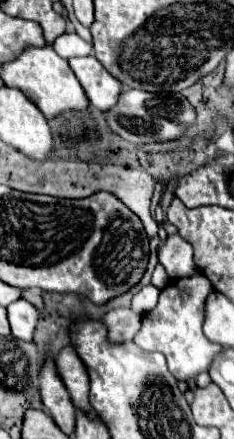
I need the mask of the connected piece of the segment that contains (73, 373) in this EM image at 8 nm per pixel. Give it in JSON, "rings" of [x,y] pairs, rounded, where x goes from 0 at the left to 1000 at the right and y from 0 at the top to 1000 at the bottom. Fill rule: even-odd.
{"rings":[[[286,786],[261,795],[261,804],[244,809],[244,845],[312,909],[312,923],[380,936],[389,941],[389,923],[380,923],[380,850],[346,822],[346,813],[321,804],[312,786]]]}

